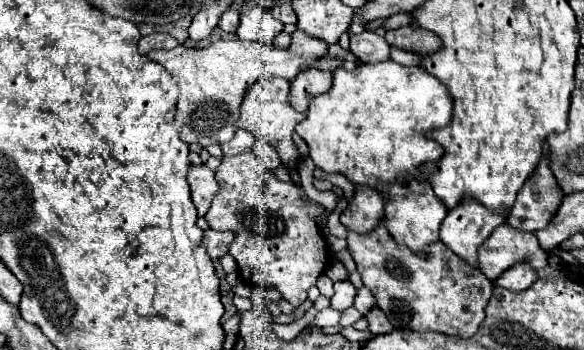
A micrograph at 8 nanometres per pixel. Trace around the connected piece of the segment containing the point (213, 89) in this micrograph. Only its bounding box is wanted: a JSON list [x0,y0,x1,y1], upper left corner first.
[145,40,308,148]

